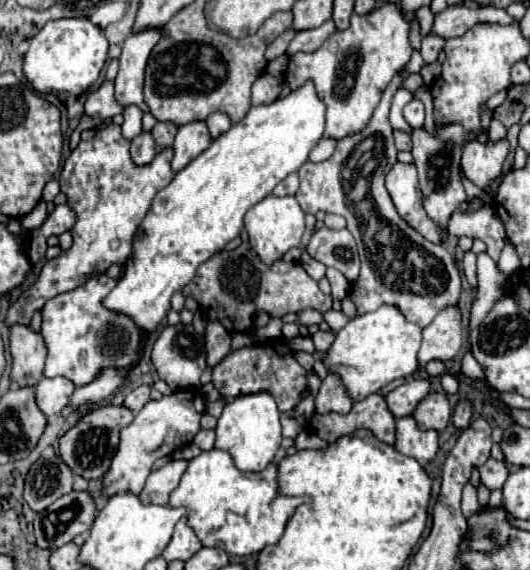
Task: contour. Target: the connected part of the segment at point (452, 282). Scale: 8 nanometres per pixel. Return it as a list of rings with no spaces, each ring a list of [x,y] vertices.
[[[395,76],[385,88],[369,124],[361,132],[341,138],[329,160],[303,164],[299,170],[301,186],[295,198],[305,214],[321,210],[339,214],[347,220],[347,230],[353,234],[361,256],[361,272],[349,292],[357,312],[367,314],[377,310],[381,304],[395,304],[407,320],[425,328],[439,310],[447,304],[459,302],[461,276],[457,266],[453,266],[453,256],[441,244],[425,240],[397,214],[385,188],[385,174],[397,162],[393,128],[389,124],[389,106],[399,86],[401,78]]]

